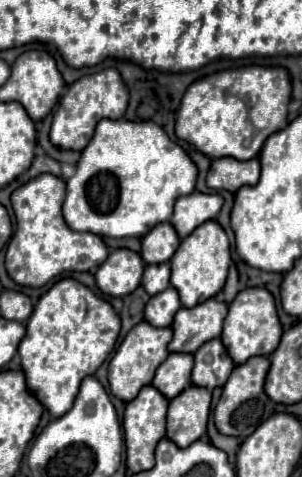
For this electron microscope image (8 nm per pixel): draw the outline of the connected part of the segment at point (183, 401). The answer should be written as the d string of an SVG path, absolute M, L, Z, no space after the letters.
M192 384L170 400L166 436L180 448L196 442L206 432L210 398L210 390Z

